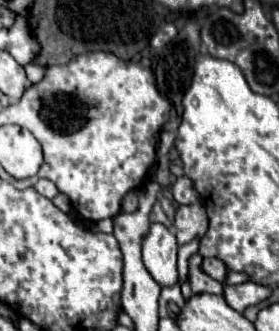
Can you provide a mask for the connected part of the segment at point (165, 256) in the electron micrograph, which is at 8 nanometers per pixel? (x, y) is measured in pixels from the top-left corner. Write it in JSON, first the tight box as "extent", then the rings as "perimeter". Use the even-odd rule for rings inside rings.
{"extent":[142,223,178,287],"perimeter":[[[160,223],[150,225],[150,233],[142,243],[144,265],[160,287],[174,287],[178,275],[178,243],[176,237]]]}

